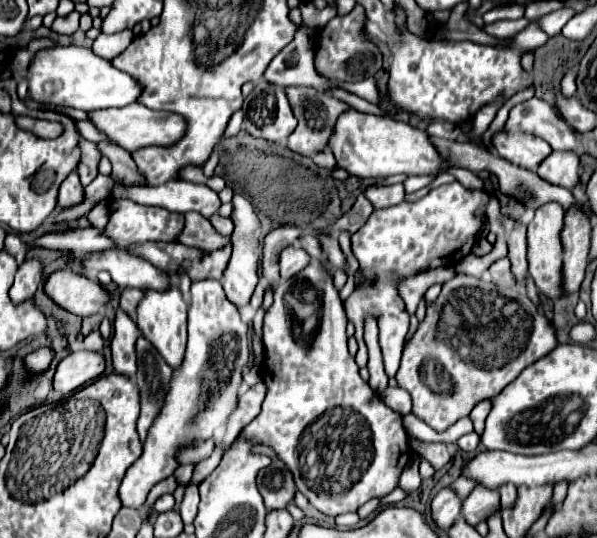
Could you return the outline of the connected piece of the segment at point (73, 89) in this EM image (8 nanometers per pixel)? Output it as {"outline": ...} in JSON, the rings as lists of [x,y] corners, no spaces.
{"outline":[[[58,45],[52,51],[50,49],[38,51],[28,69],[28,89],[34,101],[74,107],[82,111],[126,107],[130,103],[136,103],[144,91],[140,81],[116,69],[110,61],[94,55],[92,49],[76,45],[70,47]]]}

